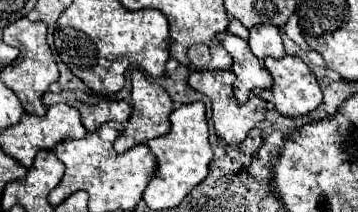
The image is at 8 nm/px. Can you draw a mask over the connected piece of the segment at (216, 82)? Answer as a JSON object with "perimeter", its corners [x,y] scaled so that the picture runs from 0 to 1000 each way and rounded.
{"perimeter":[[[539,330],[528,358],[528,406],[545,415],[550,434],[567,434],[573,453],[589,462],[589,509],[595,509],[595,594],[601,594],[601,632],[612,642],[612,660],[623,679],[662,679],[679,670],[696,632],[696,613],[707,613],[746,538],[746,500],[740,472],[729,472],[723,453],[701,443],[696,481],[668,491],[651,453],[651,396],[656,396],[656,349],[645,330],[617,330],[617,340],[550,340]]]}

